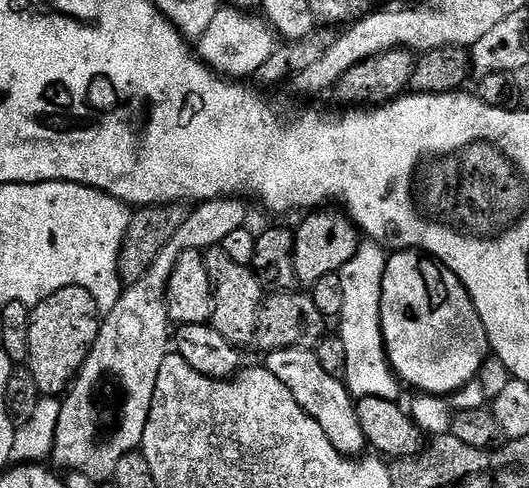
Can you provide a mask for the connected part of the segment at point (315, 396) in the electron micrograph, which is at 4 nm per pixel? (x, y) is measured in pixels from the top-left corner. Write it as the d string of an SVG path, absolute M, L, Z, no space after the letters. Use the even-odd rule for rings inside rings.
M285 348L284 350L269 353L264 360L264 366L268 371L272 362L276 362L278 356L286 354L286 378L279 382L285 389L292 392L297 404L310 416L312 416L330 437L334 447L350 454L349 457L357 457L367 449L364 430L360 427L358 409L347 387L339 377L330 376L317 365L317 353L311 349ZM298 360L298 362L296 362ZM302 360L310 365L305 372L301 372L299 366ZM364 449L364 451L362 451Z

